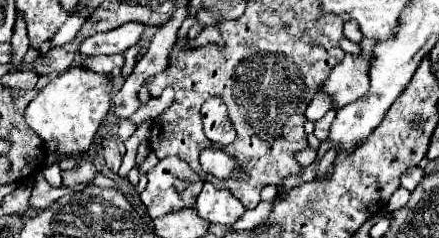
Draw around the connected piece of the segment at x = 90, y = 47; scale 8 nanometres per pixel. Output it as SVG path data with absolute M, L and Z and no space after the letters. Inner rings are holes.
M128 22L124 26L118 26L110 32L94 34L88 40L80 44L80 54L82 56L112 56L112 54L122 54L128 48L136 46L138 40L142 38L144 26L138 22Z

